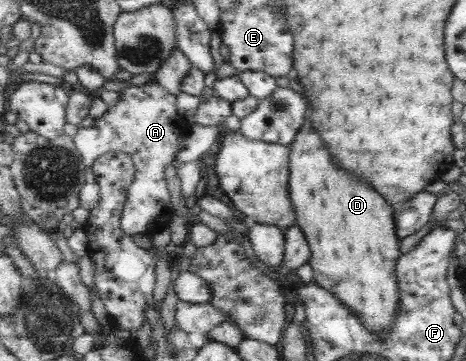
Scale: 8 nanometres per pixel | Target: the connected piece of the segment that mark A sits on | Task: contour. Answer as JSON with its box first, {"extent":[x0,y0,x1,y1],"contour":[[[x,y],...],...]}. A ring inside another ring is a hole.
{"extent":[74,77,191,235],"contour":[[[154,77],[144,85],[122,89],[120,95],[116,105],[94,127],[85,129],[82,126],[79,135],[74,138],[89,168],[88,184],[81,194],[81,207],[92,211],[102,203],[102,189],[93,168],[96,161],[111,152],[128,153],[137,166],[137,175],[122,216],[122,227],[130,234],[150,235],[153,231],[161,232],[175,214],[166,171],[179,157],[182,141],[191,134],[191,122],[180,113],[179,97]]]}

